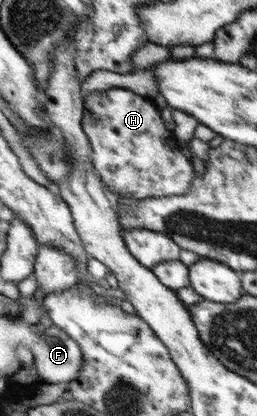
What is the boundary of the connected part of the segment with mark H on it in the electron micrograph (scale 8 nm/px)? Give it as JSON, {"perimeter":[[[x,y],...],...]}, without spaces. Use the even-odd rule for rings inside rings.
{"perimeter":[[[122,88],[92,93],[85,98],[84,129],[94,149],[94,164],[109,191],[144,200],[184,195],[194,184],[192,163],[180,151],[181,145],[174,143],[173,131],[164,127],[152,98]]]}

